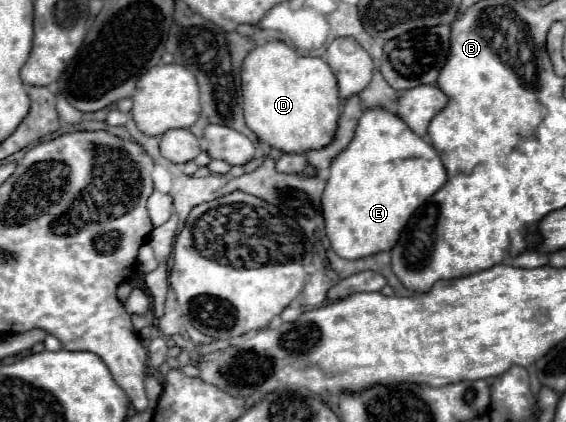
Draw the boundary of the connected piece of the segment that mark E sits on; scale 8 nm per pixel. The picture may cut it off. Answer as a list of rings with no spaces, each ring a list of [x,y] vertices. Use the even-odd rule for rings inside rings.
[[[383,107],[367,109],[355,127],[351,143],[333,159],[321,199],[333,251],[345,259],[389,251],[413,211],[445,181],[447,171],[427,141],[415,135],[395,113]],[[415,153],[423,153],[423,157]]]

